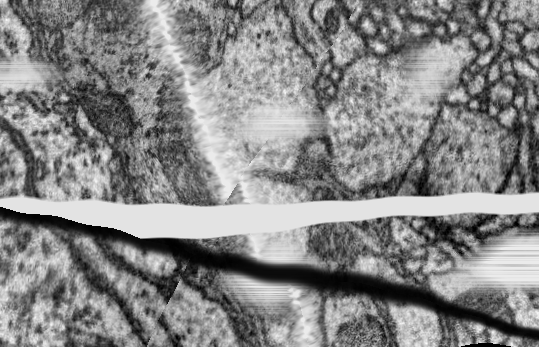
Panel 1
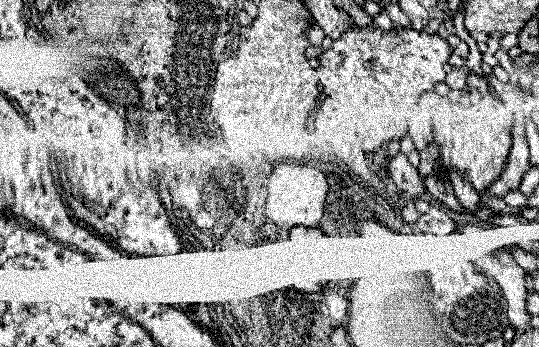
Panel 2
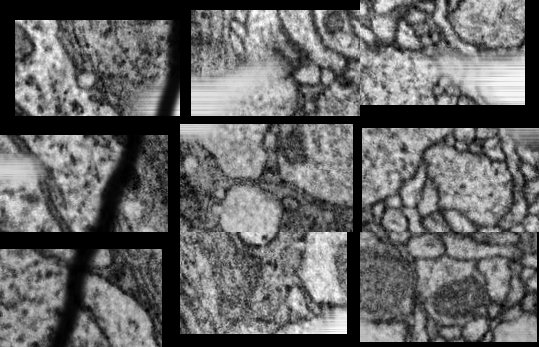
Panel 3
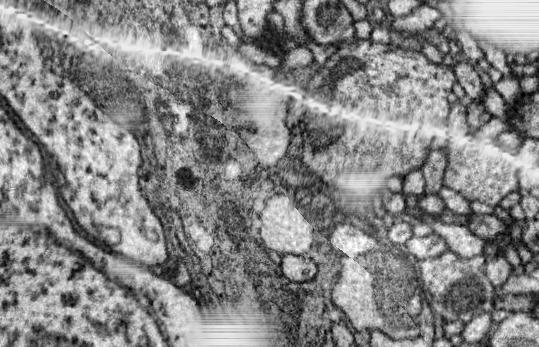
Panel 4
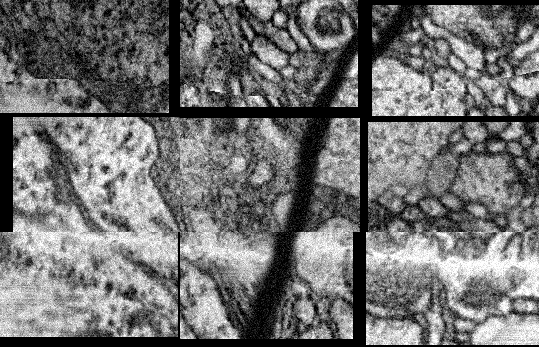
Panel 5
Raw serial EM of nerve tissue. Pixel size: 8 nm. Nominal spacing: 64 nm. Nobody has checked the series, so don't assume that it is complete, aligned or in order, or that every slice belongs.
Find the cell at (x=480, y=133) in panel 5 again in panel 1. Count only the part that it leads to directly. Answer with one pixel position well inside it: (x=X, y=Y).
(x=478, y=85)

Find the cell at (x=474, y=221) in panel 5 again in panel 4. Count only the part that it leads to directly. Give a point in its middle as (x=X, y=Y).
(x=486, y=226)

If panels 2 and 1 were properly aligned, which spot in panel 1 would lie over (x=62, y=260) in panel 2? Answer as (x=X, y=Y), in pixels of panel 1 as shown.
(x=48, y=248)

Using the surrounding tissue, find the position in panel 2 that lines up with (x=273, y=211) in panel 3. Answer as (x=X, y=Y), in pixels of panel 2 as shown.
(x=315, y=191)

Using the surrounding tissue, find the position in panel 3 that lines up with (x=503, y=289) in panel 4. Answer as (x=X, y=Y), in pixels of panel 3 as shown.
(x=499, y=293)

